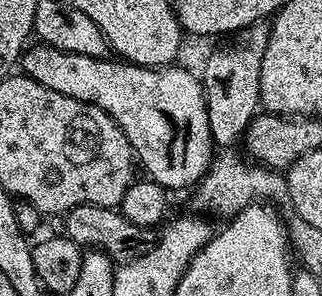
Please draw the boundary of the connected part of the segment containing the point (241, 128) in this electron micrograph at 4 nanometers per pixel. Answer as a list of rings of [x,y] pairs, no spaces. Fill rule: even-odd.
[[[265,23],[253,24],[233,33],[227,48],[218,48],[206,60],[200,71],[202,93],[206,95],[208,126],[219,149],[226,150],[246,135],[246,127],[259,115],[260,66],[264,50],[270,37],[269,27]]]

